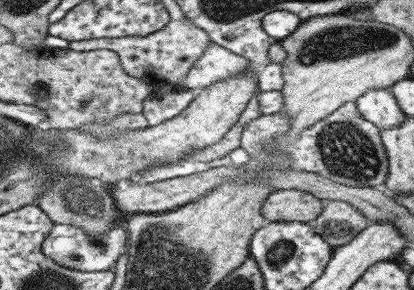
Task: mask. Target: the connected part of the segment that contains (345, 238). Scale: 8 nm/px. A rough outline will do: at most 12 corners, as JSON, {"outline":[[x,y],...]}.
{"outline":[[331,201],[312,228],[332,248],[350,243],[372,221]]}

